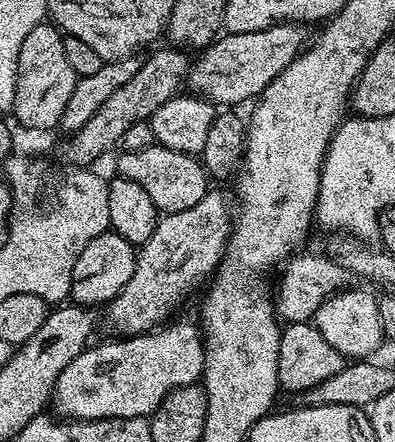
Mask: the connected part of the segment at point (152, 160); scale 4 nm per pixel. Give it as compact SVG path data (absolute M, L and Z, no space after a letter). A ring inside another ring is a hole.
M158 144L151 145L141 151L129 151L120 153L120 158L113 164L114 169L133 170L132 181L136 181L138 185L142 185L145 180L139 182L139 178L145 176L147 172L147 187L145 192L149 192L149 200L153 200L153 204L163 214L172 214L173 212L185 212L185 208L193 208L193 204L197 204L197 200L201 200L201 196L209 193L209 175L204 170L202 161L194 154L186 154L185 152L173 152L169 148Z

